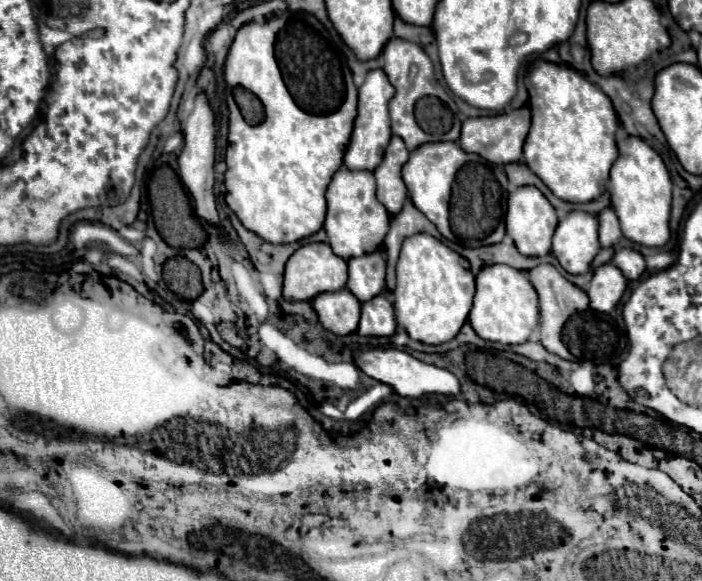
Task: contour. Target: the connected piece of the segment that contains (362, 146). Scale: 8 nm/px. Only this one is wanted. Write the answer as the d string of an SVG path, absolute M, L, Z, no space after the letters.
M373 69L367 73L365 83L359 87L359 113L355 119L355 129L351 135L351 143L345 153L345 167L351 171L375 171L379 161L383 159L385 147L391 139L391 125L389 125L389 111L387 103L395 95L393 85L389 83L383 69Z

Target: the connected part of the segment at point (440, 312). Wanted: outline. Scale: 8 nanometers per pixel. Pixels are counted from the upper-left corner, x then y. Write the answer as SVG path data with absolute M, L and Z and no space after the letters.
M425 233L405 239L397 261L393 307L397 323L409 333L411 339L427 345L441 345L451 341L467 321L473 295L475 275L471 273L469 261L465 257Z

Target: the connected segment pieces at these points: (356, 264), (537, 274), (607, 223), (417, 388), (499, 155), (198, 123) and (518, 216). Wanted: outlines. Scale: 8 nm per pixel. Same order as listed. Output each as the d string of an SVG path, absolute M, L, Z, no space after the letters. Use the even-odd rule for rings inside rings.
M379 251L349 259L347 289L363 303L385 289L385 259Z
M539 265L535 269L531 269L531 277L529 277L531 285L535 287L537 295L539 295L539 337L541 337L541 345L559 355L561 359L573 361L575 357L569 353L569 349L565 347L565 343L561 341L561 331L565 321L577 313L577 311L587 311L589 309L589 297L583 289L575 287L573 283L569 283L553 265Z
M607 207L603 213L599 213L599 241L601 247L615 247L621 239L621 227L615 211Z
M399 349L361 351L359 355L355 355L355 363L359 365L359 369L365 375L369 375L385 385L391 385L399 395L409 397L409 399L419 399L425 395L459 395L459 391L461 391L461 383L451 371L423 363L423 361L415 359L413 355L399 351Z
M529 107L513 109L511 113L501 113L495 117L479 117L479 119L465 119L461 129L461 149L465 153L477 153L485 161L495 165L507 165L507 163L523 163L523 143L531 127L531 111ZM525 111L527 111L527 123L525 123Z
M199 93L195 97L193 111L189 113L189 117L183 125L183 131L185 131L185 147L183 147L183 153L179 155L181 179L195 201L197 215L209 223L219 225L219 215L215 209L215 195L213 195L213 183L215 183L213 181L213 163L215 163L215 151L217 151L217 145L215 145L217 129L215 129L215 111L209 105L205 93Z
M531 185L519 187L509 195L505 225L507 225L509 237L515 241L515 247L525 257L543 257L551 253L551 237L557 229L557 213L537 187L531 187Z

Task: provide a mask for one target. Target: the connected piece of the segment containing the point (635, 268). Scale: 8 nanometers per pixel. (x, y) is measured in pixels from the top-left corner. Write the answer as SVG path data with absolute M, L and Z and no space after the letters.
M617 249L615 257L613 257L613 265L621 269L621 273L629 279L635 281L643 275L645 271L645 259L641 257L641 253L633 251L633 249Z

